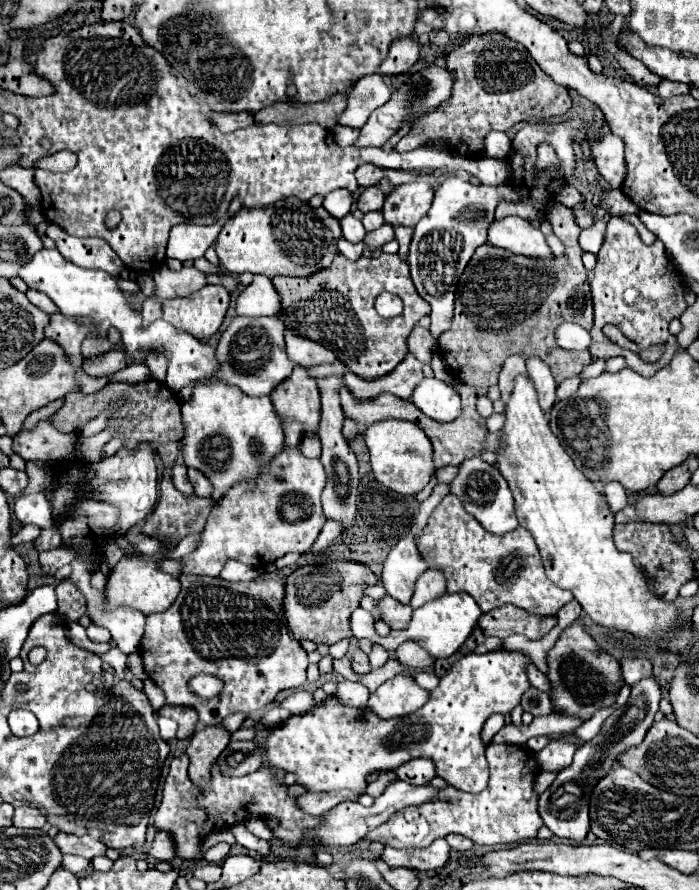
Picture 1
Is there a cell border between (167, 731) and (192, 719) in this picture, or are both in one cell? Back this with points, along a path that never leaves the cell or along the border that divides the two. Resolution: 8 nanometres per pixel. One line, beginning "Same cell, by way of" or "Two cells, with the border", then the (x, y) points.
Two cells, with the border (157, 716), (171, 718), (172, 720), (175, 720), (178, 723), (179, 728), (175, 738)

